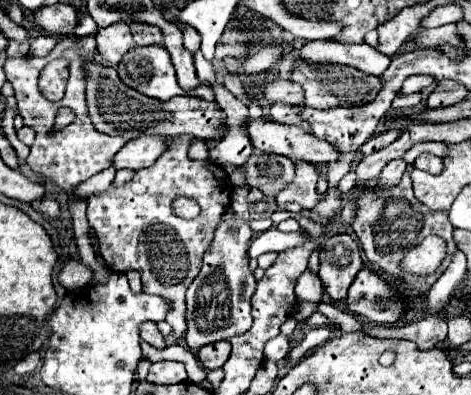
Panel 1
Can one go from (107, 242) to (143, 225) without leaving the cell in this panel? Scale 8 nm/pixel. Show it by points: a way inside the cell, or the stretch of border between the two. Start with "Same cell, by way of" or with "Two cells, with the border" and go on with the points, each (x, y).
Same cell, by way of (125, 233)

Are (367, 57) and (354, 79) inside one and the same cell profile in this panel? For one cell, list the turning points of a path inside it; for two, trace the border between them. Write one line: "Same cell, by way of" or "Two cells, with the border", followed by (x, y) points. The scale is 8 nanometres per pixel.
Two cells, with the border (291, 80), (297, 61), (304, 61), (313, 65), (339, 64), (340, 66), (349, 66), (364, 72), (364, 74), (369, 74)

